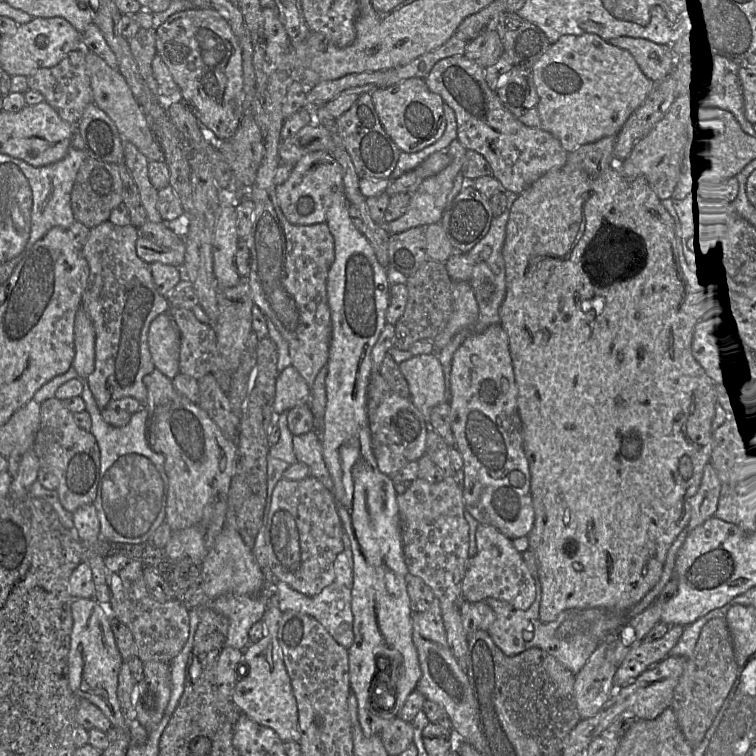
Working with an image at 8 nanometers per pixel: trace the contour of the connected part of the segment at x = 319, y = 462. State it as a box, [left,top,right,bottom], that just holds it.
[293,430,334,493]

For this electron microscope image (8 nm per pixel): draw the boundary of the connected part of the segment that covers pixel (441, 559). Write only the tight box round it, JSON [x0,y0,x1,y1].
[397,478,470,671]

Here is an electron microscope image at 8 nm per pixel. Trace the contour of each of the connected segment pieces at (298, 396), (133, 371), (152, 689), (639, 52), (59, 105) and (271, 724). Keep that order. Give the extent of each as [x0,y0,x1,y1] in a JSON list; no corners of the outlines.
[[273,366,311,416],[81,221,170,410],[132,662,171,730],[608,37,677,82],[28,50,93,126],[231,593,301,742]]

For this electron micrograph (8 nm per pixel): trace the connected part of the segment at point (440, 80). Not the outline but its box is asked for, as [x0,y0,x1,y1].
[424,56,568,194]

